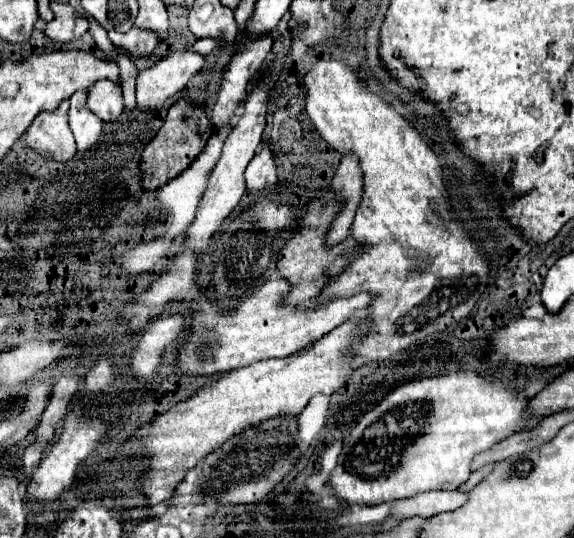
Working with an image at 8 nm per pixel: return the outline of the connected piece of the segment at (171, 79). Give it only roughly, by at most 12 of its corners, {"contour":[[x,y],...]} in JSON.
{"contour":[[172,52],[138,70],[136,102],[160,108],[198,74],[206,58]]}

